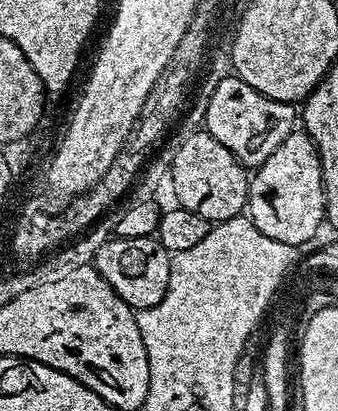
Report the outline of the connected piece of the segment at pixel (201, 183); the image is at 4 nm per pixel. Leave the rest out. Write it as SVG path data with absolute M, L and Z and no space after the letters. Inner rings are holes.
M197 132L185 142L174 160L170 184L171 182L172 190L176 193L175 205L186 212L194 212L194 216L206 216L206 220L213 224L227 224L239 219L243 215L240 213L246 210L250 202L249 175L236 163L234 156L230 156L230 152L226 152L226 148L222 148L222 144L218 144L206 132Z

